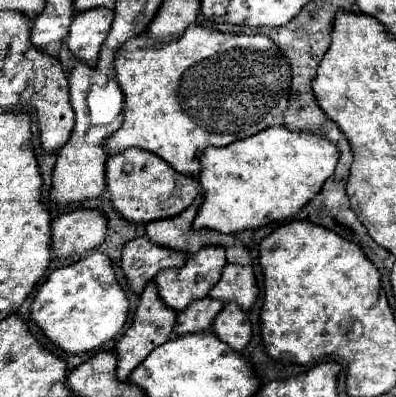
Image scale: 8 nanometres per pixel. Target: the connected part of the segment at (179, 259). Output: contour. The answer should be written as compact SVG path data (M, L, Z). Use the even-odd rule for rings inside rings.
M146 236L130 240L122 248L120 266L132 292L142 294L146 282L150 282L162 268L182 268L186 254L176 254L150 242Z

